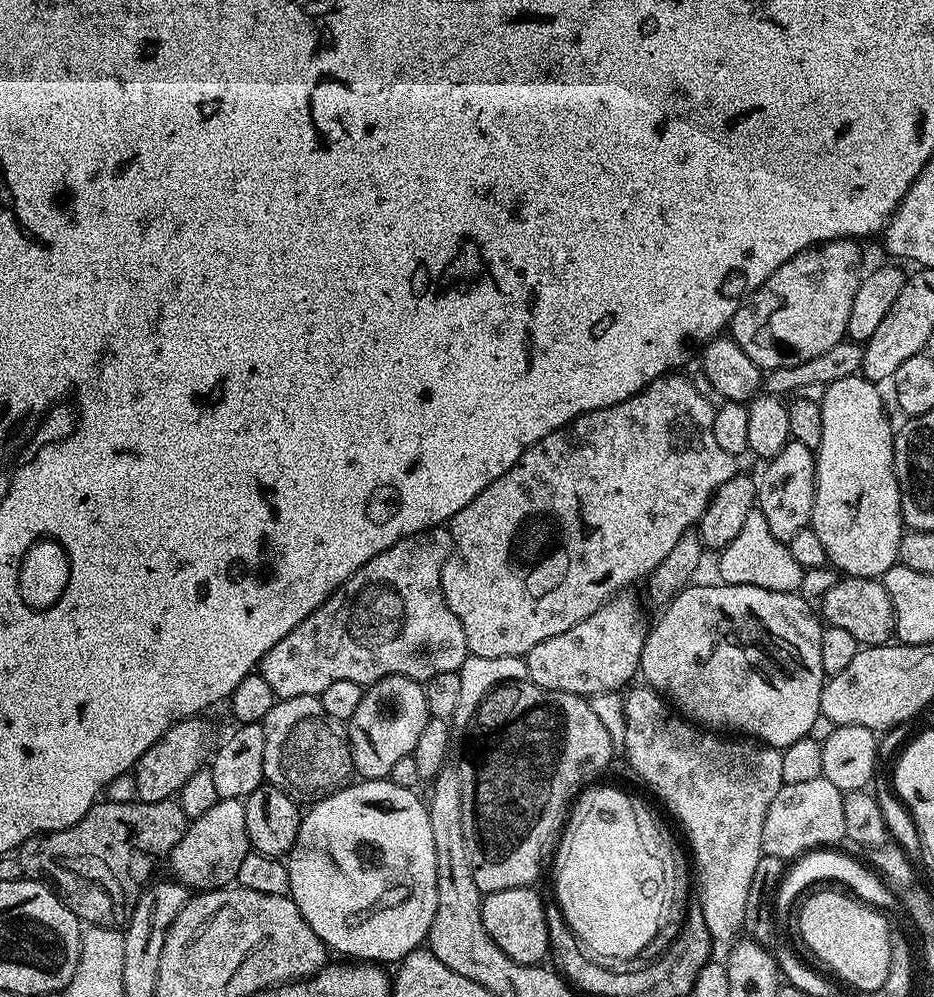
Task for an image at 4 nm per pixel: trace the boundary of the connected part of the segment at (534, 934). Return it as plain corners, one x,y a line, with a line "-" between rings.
535,887
489,892
483,897
480,913
486,934
490,934
490,938
494,938
494,942
498,942
500,949
514,962
539,965
543,961
540,959
549,955
546,914
542,898

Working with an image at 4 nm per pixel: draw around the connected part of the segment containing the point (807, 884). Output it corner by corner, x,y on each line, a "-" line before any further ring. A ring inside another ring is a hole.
813,850
805,852
785,871
780,881
780,889
776,891
774,916
777,921
793,919
798,905
807,900
813,892
825,891
829,886
839,886
847,890
867,907
875,908
881,913
889,914
896,908
897,893
883,882
881,877
867,863
859,864
852,856
840,850

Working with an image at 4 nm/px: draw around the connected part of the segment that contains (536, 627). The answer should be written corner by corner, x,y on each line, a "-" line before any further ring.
680,374
659,376
638,394
614,406
583,412
571,424
546,434
546,438
527,448
522,458
518,458
518,462
514,462
514,466
510,466
510,470
506,470
502,478
490,482
490,486
486,486
486,490
482,490
482,494
478,494
474,502
458,510
458,514
452,517
452,553
442,566
440,585
450,610
456,615
458,622
462,622
469,653
481,655
482,658
524,658
530,650
534,650
534,646
546,642
546,638
566,634
570,626
578,626
578,622
590,618
590,614
597,612
613,596
623,593
627,584
632,584
635,580
643,581
655,568
659,568
670,550
678,546
678,540
691,529
688,527
691,524
693,527
699,521
716,488
722,486
722,482
730,482
730,478
737,475
737,457
726,454
726,450
722,450
722,446
718,446
718,441
714,439
716,409
713,401
708,401
686,377
676,375

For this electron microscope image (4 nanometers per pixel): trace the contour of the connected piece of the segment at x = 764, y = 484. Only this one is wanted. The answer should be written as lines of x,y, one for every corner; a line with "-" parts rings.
789,439
786,447
767,461
764,477
758,480
758,507
774,538
789,542
812,523
816,497
816,454
802,442

